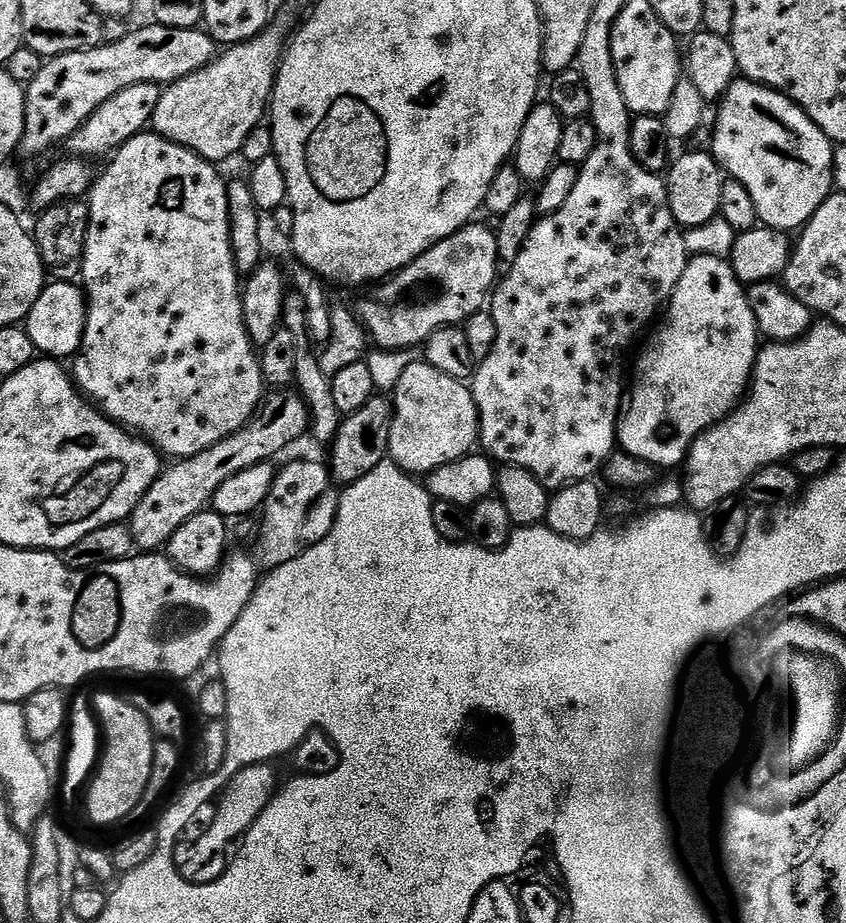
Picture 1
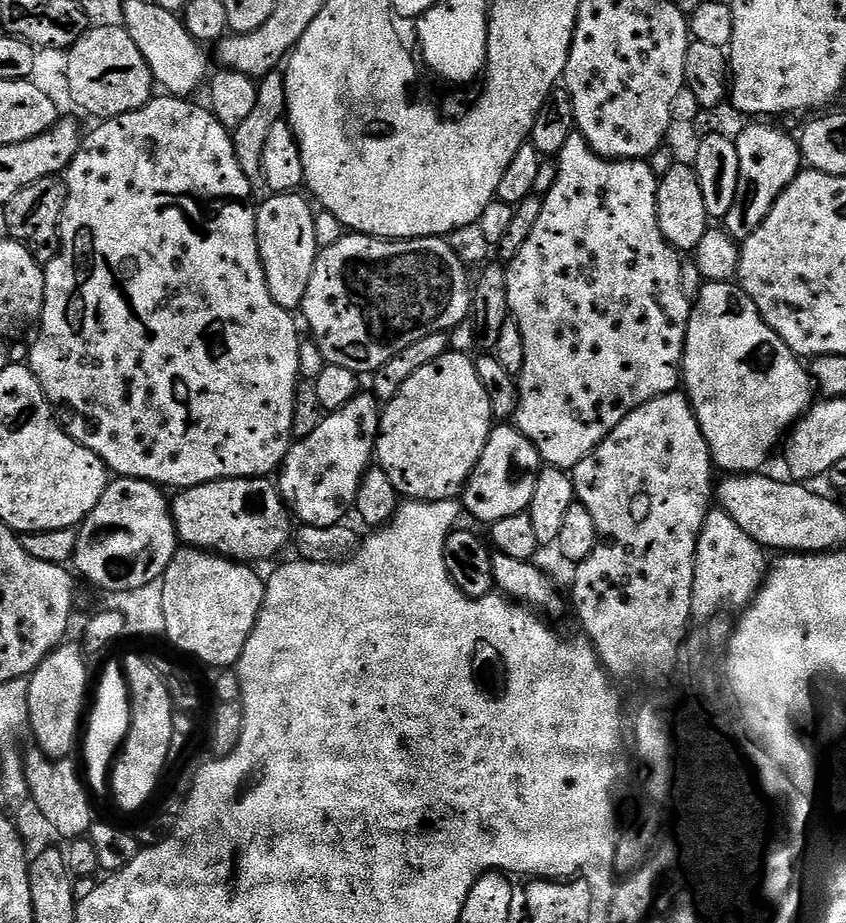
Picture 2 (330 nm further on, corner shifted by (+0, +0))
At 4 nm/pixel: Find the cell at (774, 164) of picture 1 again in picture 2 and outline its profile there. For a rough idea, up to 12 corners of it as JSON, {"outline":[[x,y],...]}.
{"outline":[[768,122],[735,133],[738,194],[722,227],[743,242],[802,171]]}

